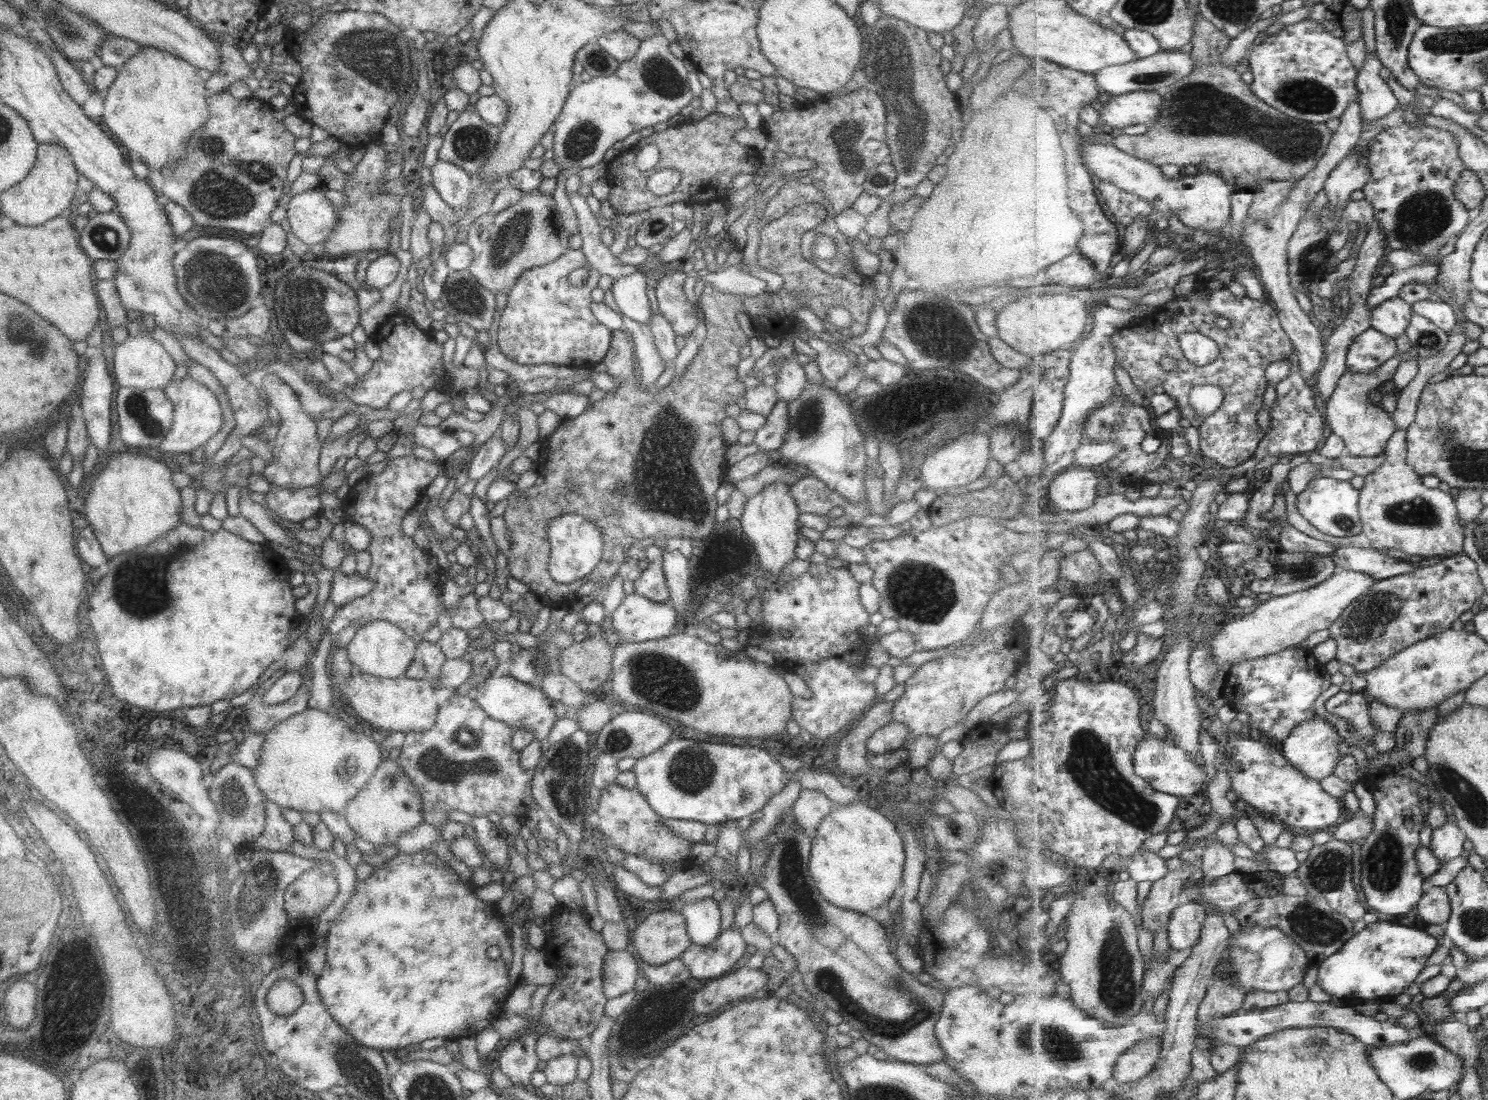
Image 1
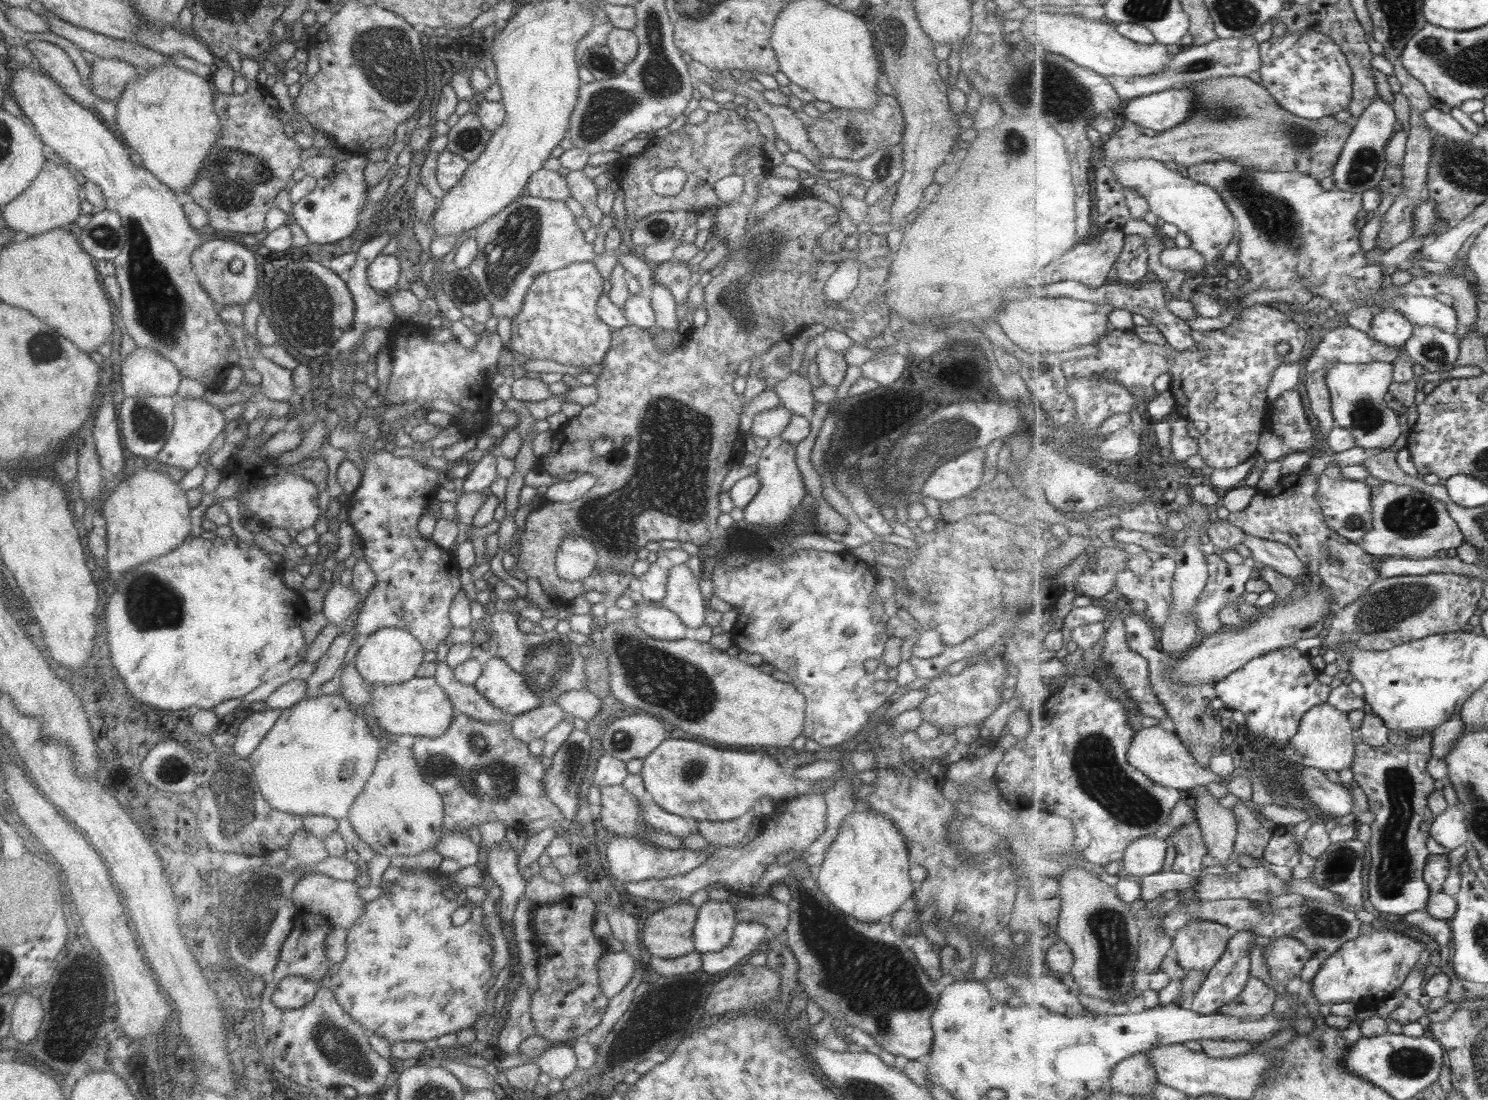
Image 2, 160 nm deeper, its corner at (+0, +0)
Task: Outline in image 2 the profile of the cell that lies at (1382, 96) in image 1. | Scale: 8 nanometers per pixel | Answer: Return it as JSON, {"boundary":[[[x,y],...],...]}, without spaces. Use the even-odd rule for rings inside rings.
{"boundary":[[[1379,96],[1375,98],[1368,110],[1358,119],[1335,165],[1334,175],[1332,176],[1335,180],[1335,187],[1349,193],[1361,193],[1376,189],[1384,179],[1388,169],[1385,148],[1387,148],[1389,140],[1393,138],[1395,130],[1397,130],[1395,126],[1399,123],[1399,118],[1395,116],[1392,104],[1387,104]]]}

